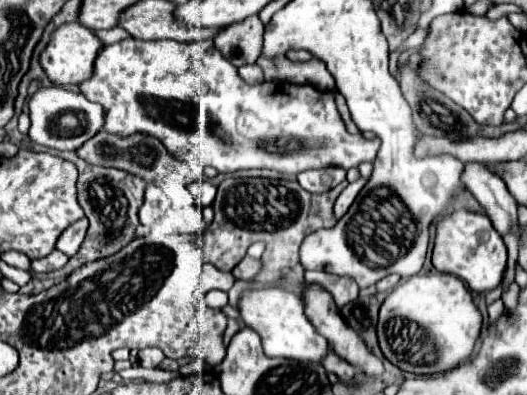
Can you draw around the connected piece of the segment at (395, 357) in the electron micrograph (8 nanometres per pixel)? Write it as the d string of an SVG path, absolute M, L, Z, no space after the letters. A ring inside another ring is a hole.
M447 273L415 275L399 283L383 301L377 335L383 355L401 371L435 375L465 363L481 333L481 313L461 279Z

